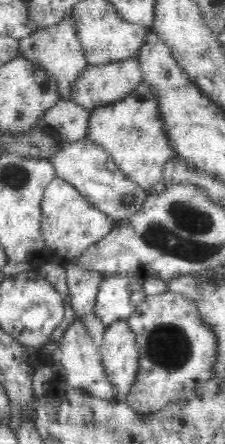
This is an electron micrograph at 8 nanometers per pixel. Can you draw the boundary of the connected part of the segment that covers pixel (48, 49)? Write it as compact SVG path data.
M71 16L28 37L20 38L19 56L33 62L45 71L48 77L55 80L62 98L70 97L72 84L76 82L78 76L84 72L88 65L75 26L71 23Z

